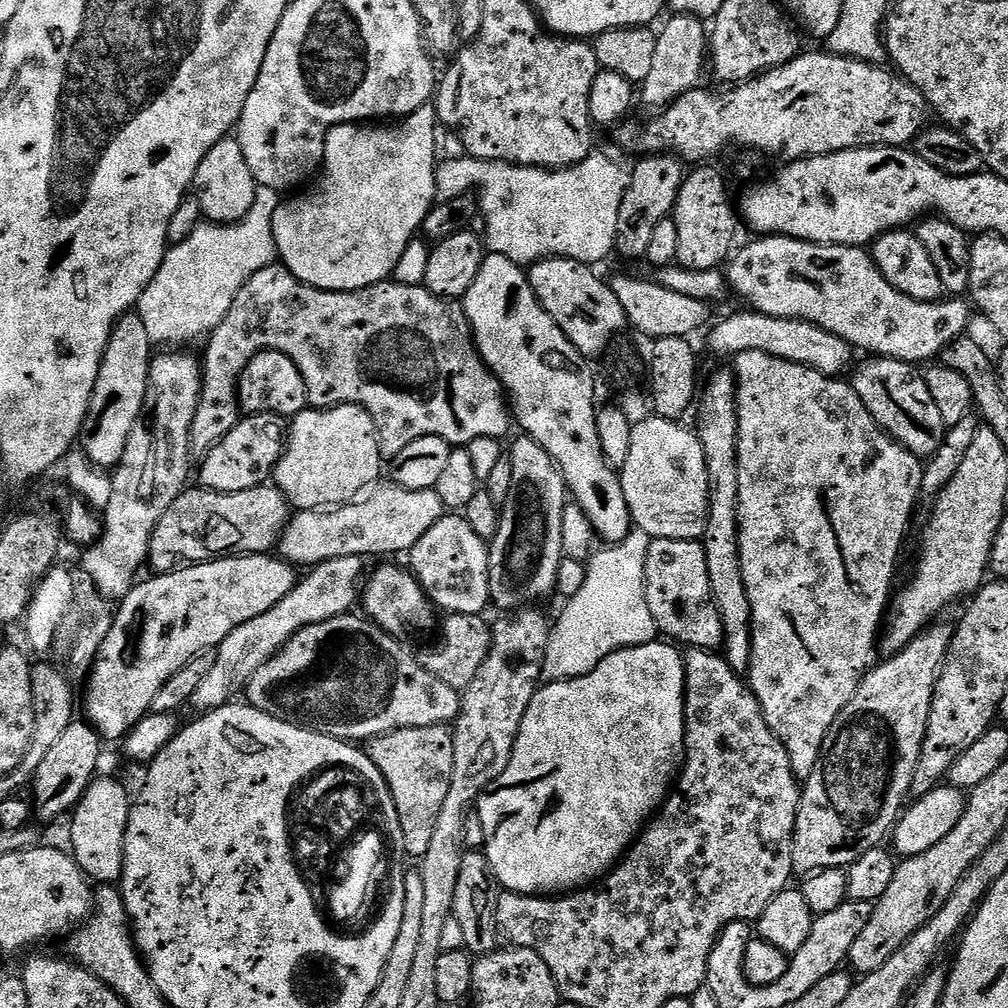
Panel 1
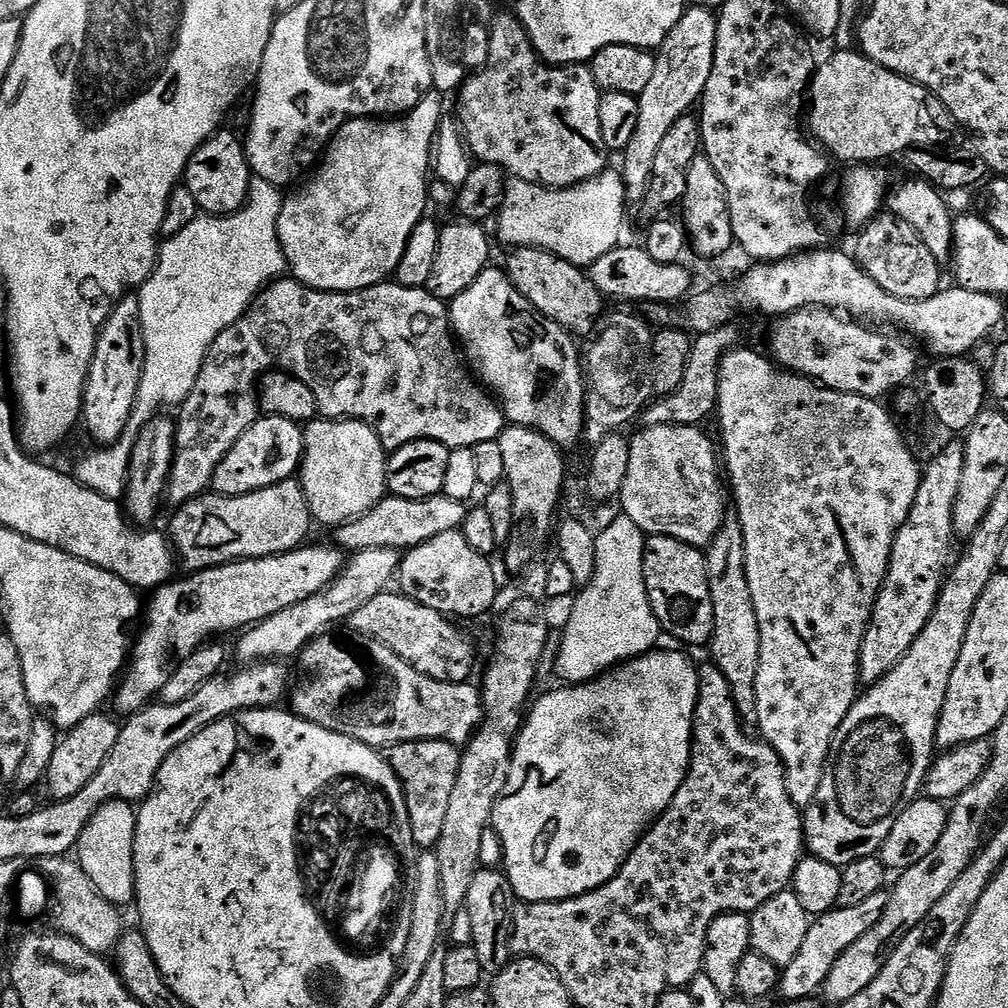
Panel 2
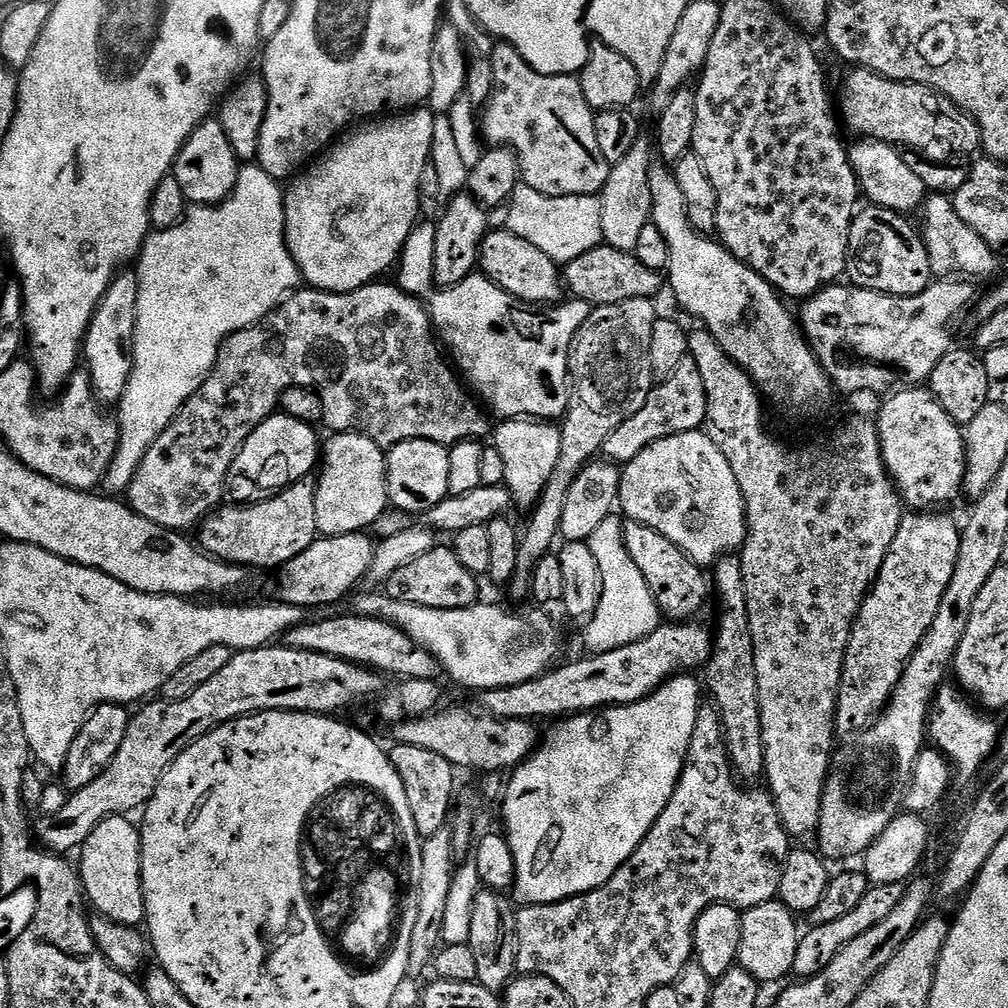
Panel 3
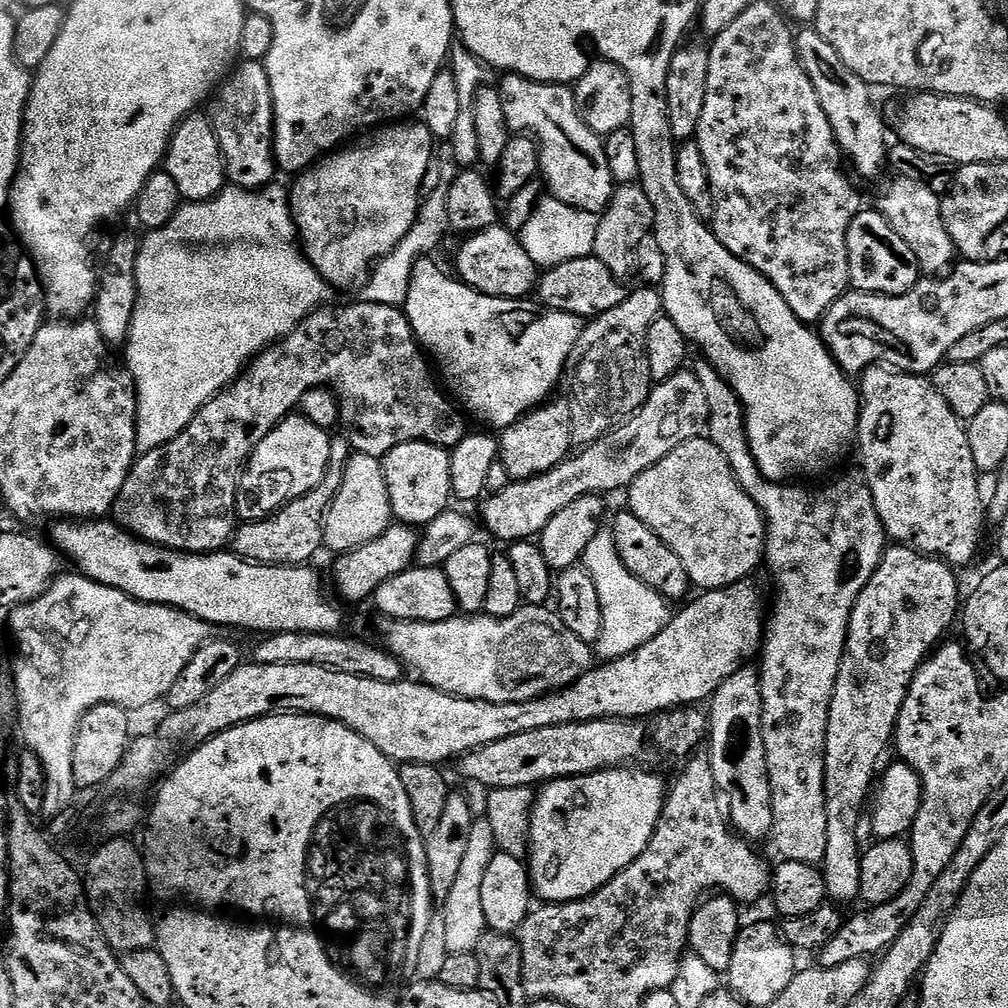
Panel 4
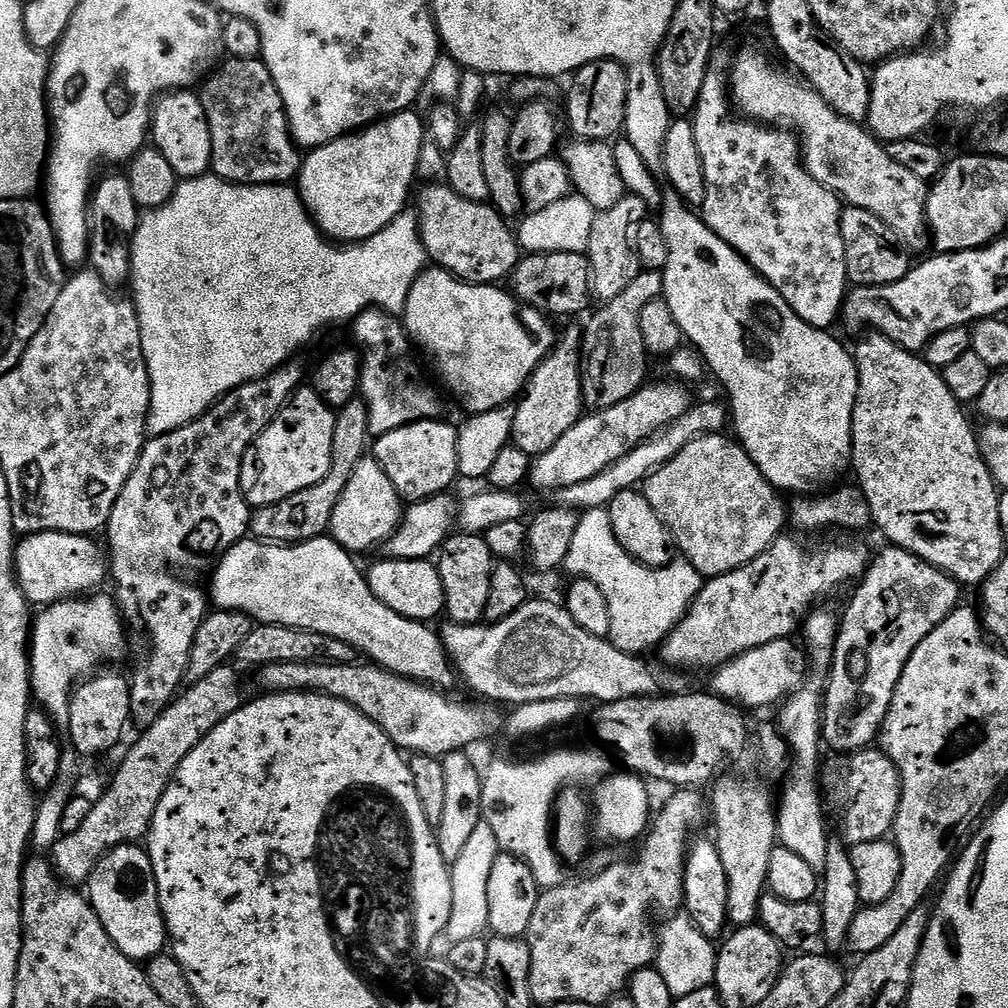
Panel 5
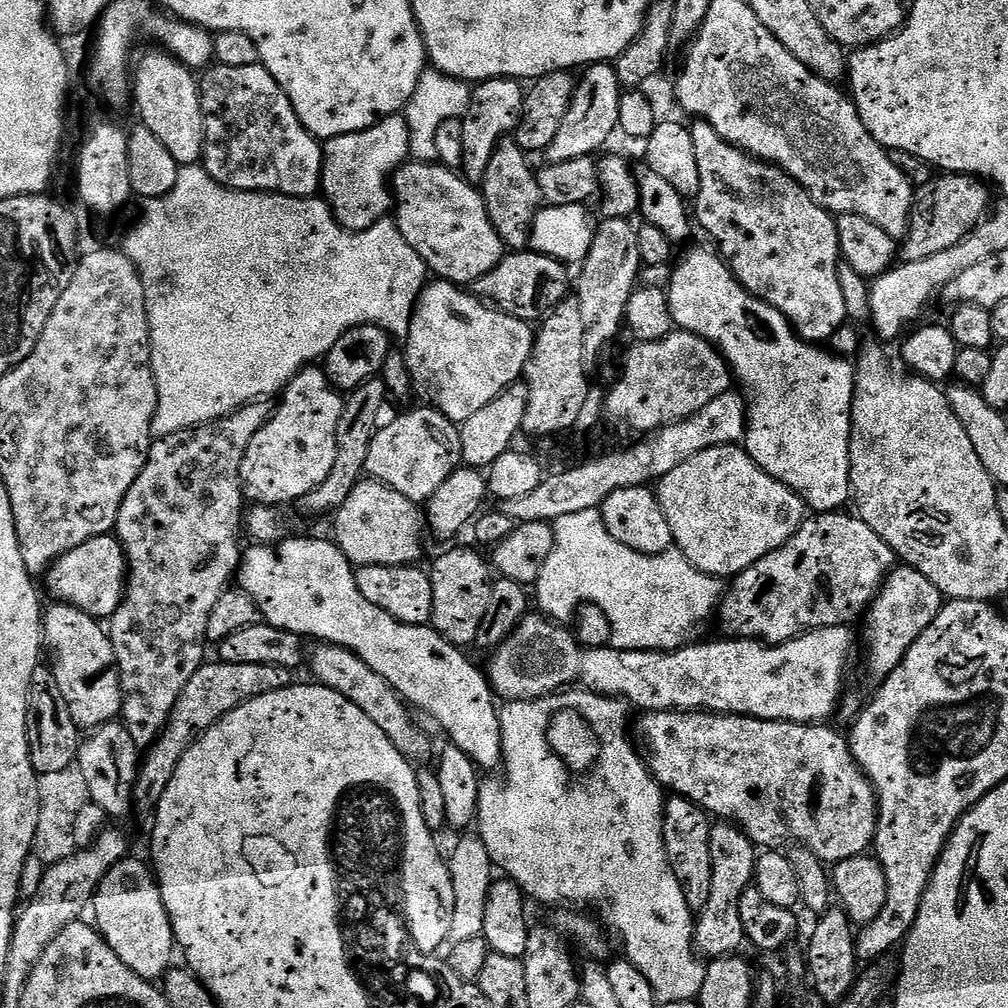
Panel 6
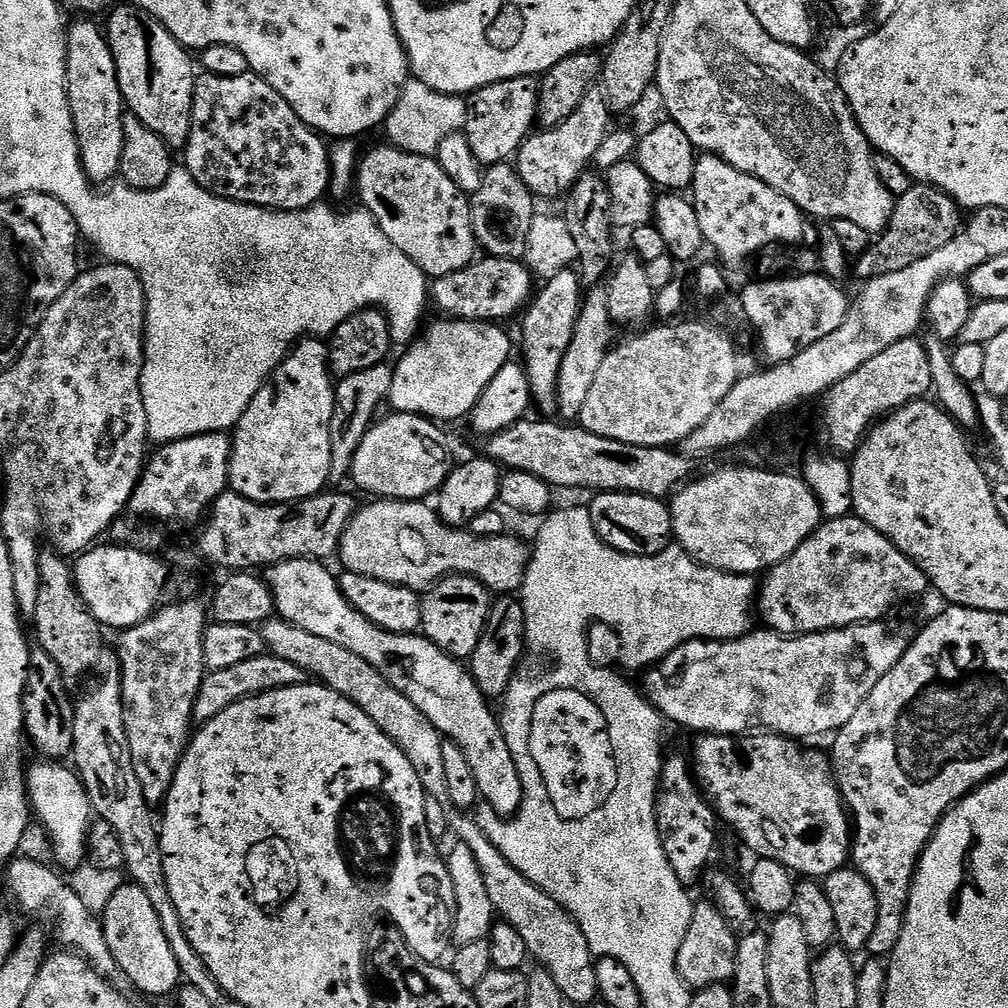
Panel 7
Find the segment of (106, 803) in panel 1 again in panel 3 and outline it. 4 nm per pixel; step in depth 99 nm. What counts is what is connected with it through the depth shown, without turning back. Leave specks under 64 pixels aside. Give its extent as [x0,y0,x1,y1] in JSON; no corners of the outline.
[78,815,145,926]

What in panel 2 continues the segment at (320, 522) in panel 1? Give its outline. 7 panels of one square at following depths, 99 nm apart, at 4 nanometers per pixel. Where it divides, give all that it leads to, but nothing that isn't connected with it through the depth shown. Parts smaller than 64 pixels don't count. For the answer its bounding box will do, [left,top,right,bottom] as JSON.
[335,494,469,553]

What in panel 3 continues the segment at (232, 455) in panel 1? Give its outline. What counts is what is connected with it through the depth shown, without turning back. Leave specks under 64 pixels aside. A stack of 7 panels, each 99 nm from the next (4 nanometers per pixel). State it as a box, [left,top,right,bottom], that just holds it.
[227,414,322,506]

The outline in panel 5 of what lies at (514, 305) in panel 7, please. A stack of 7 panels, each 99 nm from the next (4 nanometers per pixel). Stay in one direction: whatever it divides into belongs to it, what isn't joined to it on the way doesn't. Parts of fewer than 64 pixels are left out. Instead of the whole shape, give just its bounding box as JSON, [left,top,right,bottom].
[510,252,592,317]

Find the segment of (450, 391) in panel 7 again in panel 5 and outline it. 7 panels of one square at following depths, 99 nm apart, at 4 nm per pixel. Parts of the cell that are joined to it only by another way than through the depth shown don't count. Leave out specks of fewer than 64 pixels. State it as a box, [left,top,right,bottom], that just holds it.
[402,266,558,414]

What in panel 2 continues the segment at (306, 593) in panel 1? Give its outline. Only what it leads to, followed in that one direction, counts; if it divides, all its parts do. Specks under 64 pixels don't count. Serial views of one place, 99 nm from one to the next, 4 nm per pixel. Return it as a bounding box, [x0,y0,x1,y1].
[236,548,402,665]

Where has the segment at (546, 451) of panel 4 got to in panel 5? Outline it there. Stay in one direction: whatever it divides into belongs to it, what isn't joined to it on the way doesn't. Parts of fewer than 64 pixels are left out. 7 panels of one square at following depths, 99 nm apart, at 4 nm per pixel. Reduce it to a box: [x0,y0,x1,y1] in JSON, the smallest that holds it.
[511,327,585,458]

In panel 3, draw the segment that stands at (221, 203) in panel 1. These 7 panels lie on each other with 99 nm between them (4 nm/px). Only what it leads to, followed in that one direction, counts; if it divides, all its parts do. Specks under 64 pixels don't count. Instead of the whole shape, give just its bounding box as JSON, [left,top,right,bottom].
[171,118,242,206]

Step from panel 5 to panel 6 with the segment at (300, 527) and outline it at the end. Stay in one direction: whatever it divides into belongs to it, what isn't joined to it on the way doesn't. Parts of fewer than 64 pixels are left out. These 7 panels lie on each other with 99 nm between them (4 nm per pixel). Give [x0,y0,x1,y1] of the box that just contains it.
[298,378,386,516]

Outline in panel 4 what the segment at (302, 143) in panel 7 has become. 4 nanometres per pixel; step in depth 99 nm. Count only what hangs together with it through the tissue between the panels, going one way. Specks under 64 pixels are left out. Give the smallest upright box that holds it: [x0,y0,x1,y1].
[210,59,278,186]

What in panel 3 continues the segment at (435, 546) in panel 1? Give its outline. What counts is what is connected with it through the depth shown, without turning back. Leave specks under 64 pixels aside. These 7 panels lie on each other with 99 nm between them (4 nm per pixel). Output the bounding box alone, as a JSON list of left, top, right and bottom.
[386,546,477,610]

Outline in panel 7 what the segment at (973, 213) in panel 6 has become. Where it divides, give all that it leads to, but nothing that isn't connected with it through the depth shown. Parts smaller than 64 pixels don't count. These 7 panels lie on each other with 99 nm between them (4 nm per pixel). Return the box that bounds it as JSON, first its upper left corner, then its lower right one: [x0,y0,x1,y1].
[855,183,962,282]

